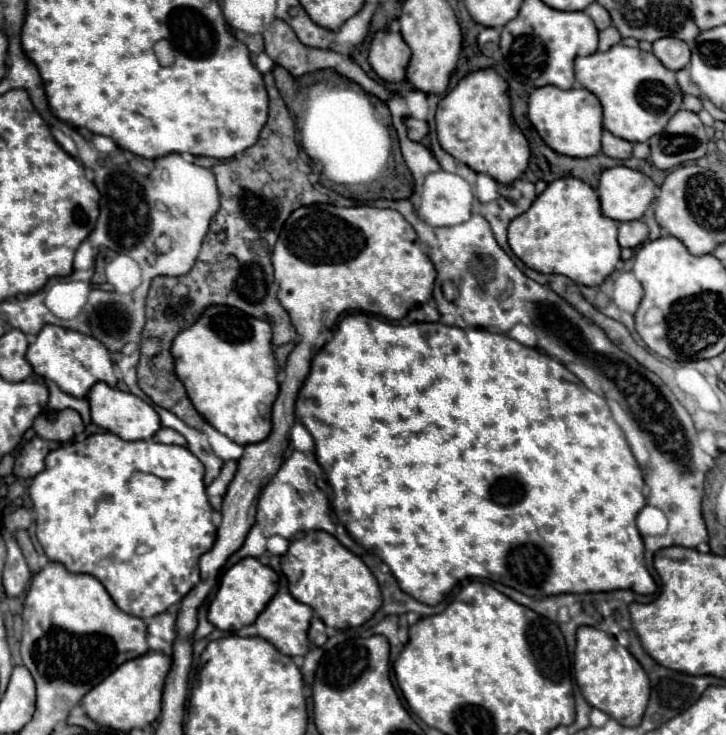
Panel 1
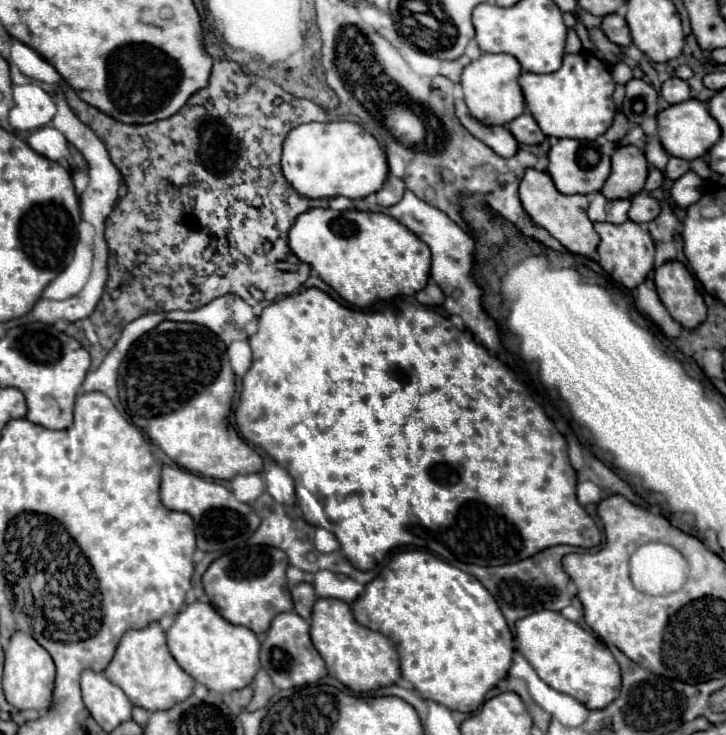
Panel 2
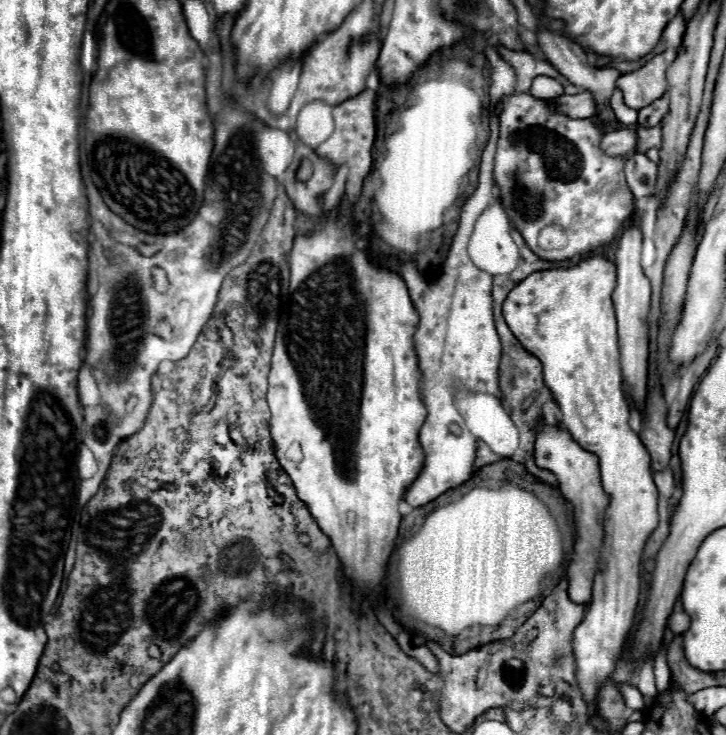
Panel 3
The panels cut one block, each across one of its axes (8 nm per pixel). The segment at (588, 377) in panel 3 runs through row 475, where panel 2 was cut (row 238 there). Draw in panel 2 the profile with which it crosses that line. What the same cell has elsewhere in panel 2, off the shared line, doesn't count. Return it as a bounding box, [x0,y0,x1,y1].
[594,220,654,288]

